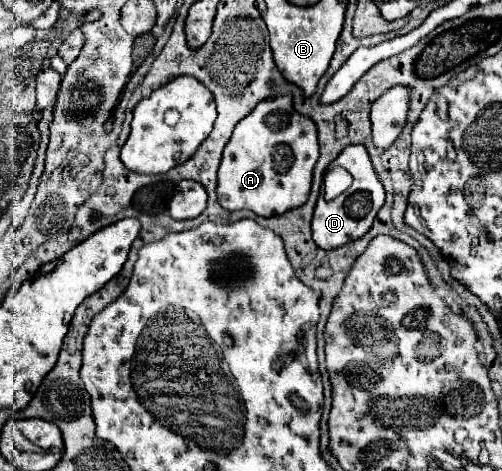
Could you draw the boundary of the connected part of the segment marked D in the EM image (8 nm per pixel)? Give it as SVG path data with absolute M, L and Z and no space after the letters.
M362 144L346 146L340 152L340 156L336 160L332 160L330 166L344 166L352 174L354 182L348 190L344 190L334 200L324 200L324 196L318 198L314 218L312 218L312 238L324 250L334 250L352 240L362 238L370 230L370 226L372 226L378 210L384 206L384 198L386 198L386 190L384 190L382 182L378 180L374 168L372 168L372 160Z

